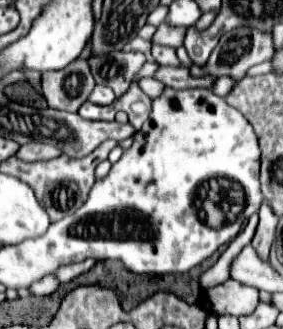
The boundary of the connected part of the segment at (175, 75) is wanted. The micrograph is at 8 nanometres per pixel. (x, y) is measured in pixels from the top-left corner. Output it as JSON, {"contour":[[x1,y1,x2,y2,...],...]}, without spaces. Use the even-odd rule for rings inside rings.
{"contour":[[161,67,155,73,155,79,163,81,163,85,169,85,173,89,189,89,189,87,213,87,215,77,191,77,189,69,179,67]]}

